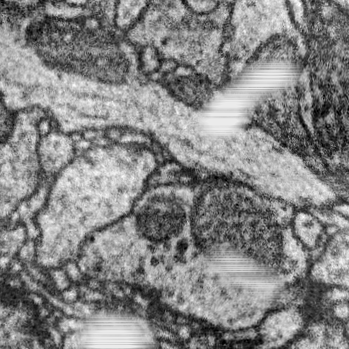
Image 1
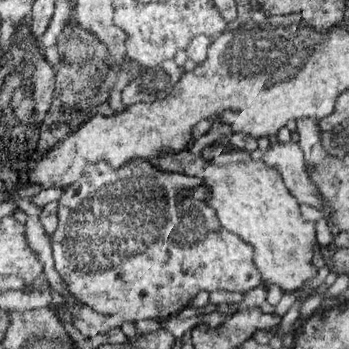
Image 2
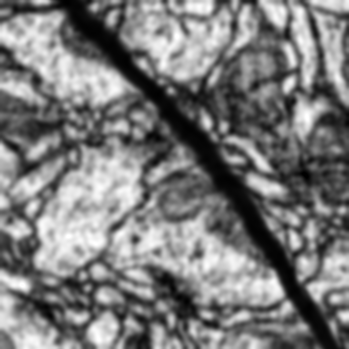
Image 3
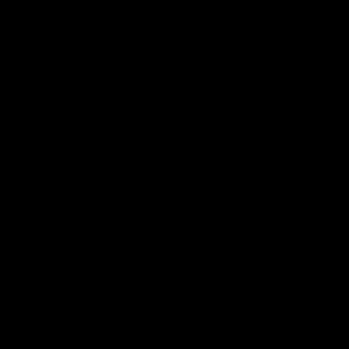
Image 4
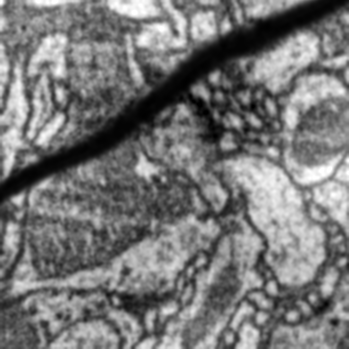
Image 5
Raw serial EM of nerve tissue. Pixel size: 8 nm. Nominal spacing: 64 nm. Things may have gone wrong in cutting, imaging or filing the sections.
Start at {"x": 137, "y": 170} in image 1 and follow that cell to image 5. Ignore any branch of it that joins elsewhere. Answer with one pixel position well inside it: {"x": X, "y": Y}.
{"x": 296, "y": 247}

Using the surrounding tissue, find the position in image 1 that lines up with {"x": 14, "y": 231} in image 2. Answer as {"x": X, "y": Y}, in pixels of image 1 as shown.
{"x": 345, "y": 241}

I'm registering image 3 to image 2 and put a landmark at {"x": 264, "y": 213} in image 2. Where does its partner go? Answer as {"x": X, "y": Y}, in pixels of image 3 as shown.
{"x": 92, "y": 194}

